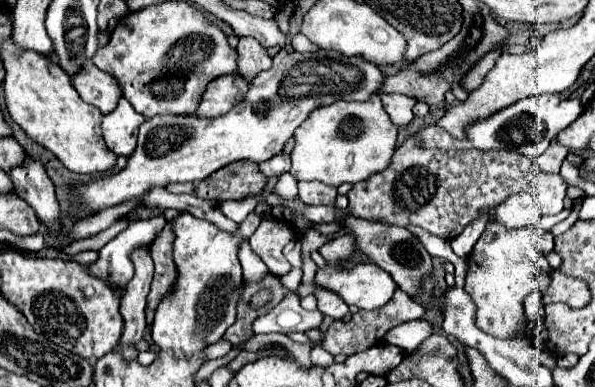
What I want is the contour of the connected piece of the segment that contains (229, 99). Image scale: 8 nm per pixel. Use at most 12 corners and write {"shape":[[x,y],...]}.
{"shape":[[241,75],[209,83],[195,115],[225,115],[245,99]]}

